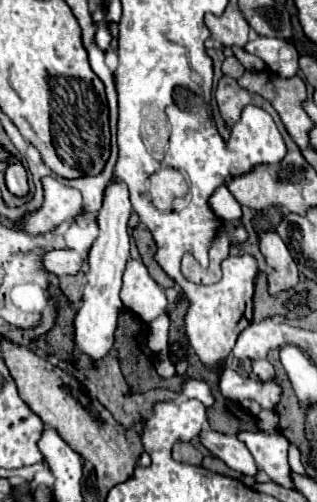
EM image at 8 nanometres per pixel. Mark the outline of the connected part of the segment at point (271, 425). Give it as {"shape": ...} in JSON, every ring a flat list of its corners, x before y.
{"shape":[[261,410,259,412,259,428,263,430,263,432,267,432,267,434,271,434,271,432,275,432,277,430,277,414,275,414,275,410]]}

